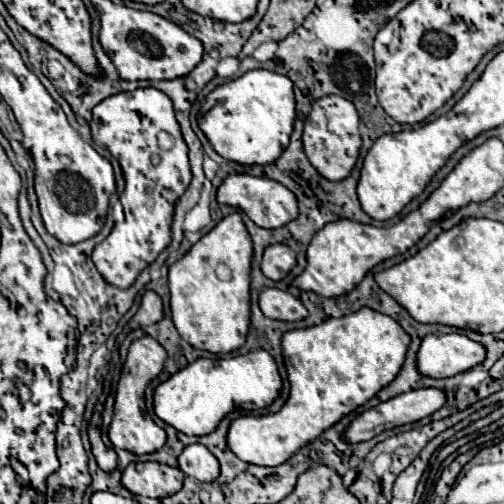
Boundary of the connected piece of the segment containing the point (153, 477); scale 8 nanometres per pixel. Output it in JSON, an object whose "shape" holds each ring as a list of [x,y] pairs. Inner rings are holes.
{"shape":[[[132,462],[122,472],[122,486],[132,494],[148,498],[172,496],[182,488],[184,474],[178,468],[158,462]]]}

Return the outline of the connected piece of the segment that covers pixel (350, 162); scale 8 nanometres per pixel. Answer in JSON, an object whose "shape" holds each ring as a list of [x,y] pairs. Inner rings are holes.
{"shape":[[[328,94],[316,102],[312,102],[312,110],[304,122],[304,152],[310,164],[328,180],[344,180],[356,164],[358,150],[360,150],[360,132],[358,132],[358,110],[346,98],[336,94]]]}

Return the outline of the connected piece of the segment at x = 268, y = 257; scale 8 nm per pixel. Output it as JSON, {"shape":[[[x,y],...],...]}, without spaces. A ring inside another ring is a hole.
{"shape":[[[272,244],[272,246],[266,246],[260,268],[266,278],[282,280],[292,270],[294,264],[296,264],[296,254],[290,246]]]}

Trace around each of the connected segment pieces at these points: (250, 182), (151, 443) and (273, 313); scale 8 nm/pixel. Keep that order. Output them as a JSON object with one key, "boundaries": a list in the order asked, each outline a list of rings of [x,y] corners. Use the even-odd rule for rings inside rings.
{"boundaries":[[[[228,174],[218,188],[218,202],[236,206],[248,214],[248,218],[262,228],[278,228],[298,216],[296,196],[276,180],[258,178],[250,174]]],[[[142,336],[130,344],[130,350],[128,350],[128,356],[126,356],[126,362],[122,366],[122,374],[118,380],[114,416],[108,430],[108,436],[114,448],[124,448],[134,454],[150,454],[164,446],[166,432],[160,426],[156,426],[154,420],[150,420],[144,406],[144,390],[150,384],[150,380],[162,372],[164,362],[166,362],[164,348],[152,336]]],[[[264,288],[260,292],[258,304],[260,304],[262,314],[274,320],[296,322],[308,316],[308,310],[296,296],[292,296],[290,292],[278,290],[278,288]]]]}

